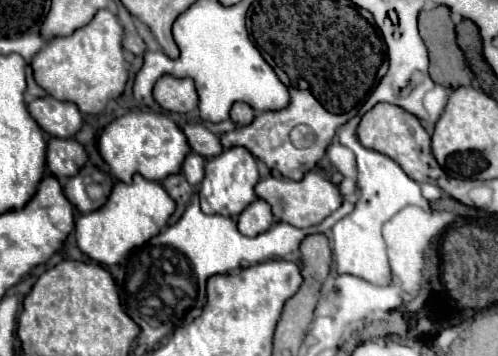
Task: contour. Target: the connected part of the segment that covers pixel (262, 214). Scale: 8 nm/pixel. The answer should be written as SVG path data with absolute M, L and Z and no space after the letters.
M265 200L251 202L239 216L239 232L245 236L257 236L265 232L273 224L273 212L271 206Z

